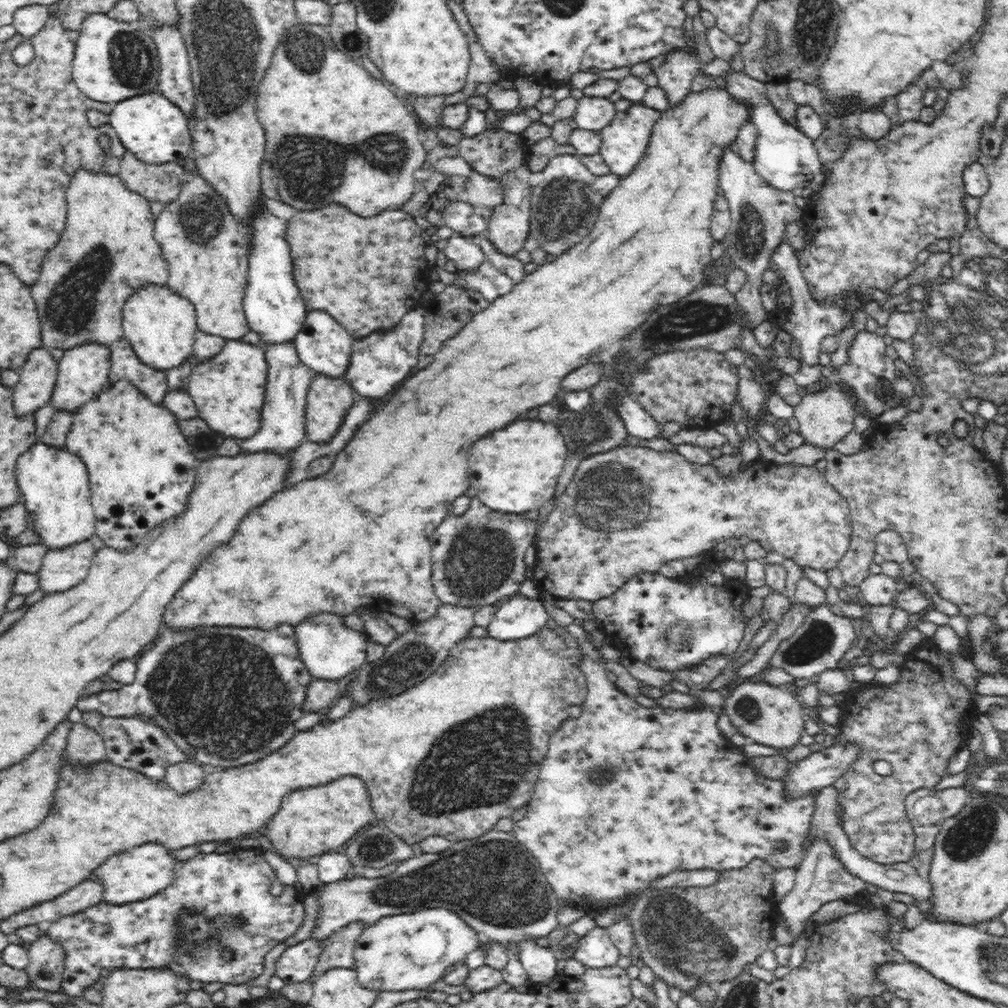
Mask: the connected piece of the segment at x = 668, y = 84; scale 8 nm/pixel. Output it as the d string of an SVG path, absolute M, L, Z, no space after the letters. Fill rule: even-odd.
M684 49L666 54L666 62L654 69L660 88L665 90L669 106L680 104L690 94L690 84L702 67L698 55L686 53Z

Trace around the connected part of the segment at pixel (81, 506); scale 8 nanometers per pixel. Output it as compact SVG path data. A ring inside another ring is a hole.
M37 442L19 456L16 464L16 483L20 487L21 500L28 509L28 527L36 532L39 543L46 545L48 550L66 548L81 540L88 540L89 536L95 534L97 521L91 503L91 484L88 478L86 464L76 453L68 451L68 448Z

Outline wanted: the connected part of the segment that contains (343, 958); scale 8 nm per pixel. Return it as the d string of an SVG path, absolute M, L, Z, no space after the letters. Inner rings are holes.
M351 923L326 937L323 940L322 954L318 958L318 964L316 964L315 971L309 978L309 982L313 983L318 980L330 968L354 969L353 950L356 946L357 938L365 928L366 924Z

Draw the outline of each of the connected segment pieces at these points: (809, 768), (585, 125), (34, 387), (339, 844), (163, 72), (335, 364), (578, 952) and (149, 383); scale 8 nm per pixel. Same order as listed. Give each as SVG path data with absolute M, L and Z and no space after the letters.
M830 742L826 748L814 752L810 757L794 763L787 772L788 797L808 796L808 793L822 791L835 785L850 768L860 760L863 748L859 744L840 744Z
M584 96L577 101L573 117L580 129L601 131L616 116L616 107L607 98Z
M46 348L32 349L25 358L25 363L18 370L20 380L14 386L14 404L16 415L34 413L51 400L59 372L58 363Z
M344 776L322 787L299 789L284 798L279 811L265 825L266 838L280 856L294 860L340 851L360 829L375 823L371 804L364 781L356 776Z
M174 26L148 28L146 31L156 43L157 60L160 63L156 90L168 97L172 103L176 103L190 120L195 94L188 51L182 34L178 32L178 27Z
M312 310L305 317L301 331L295 336L294 344L300 361L318 375L343 378L348 370L353 347L353 338L330 314L322 310Z
M598 926L578 940L573 954L573 958L590 968L616 966L620 956L608 929Z
M125 338L111 347L109 386L120 380L130 380L154 403L160 404L167 395L167 372L142 363L134 348Z

